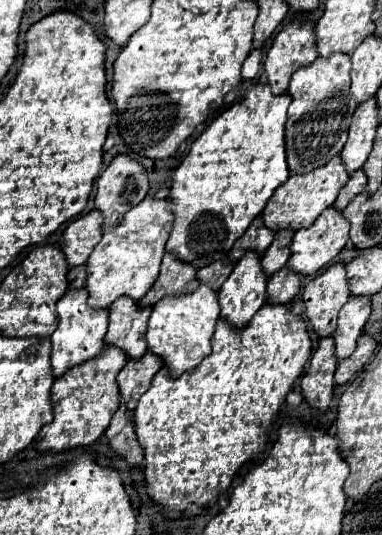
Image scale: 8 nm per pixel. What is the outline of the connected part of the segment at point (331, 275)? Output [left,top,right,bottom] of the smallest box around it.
[303,263,351,337]

